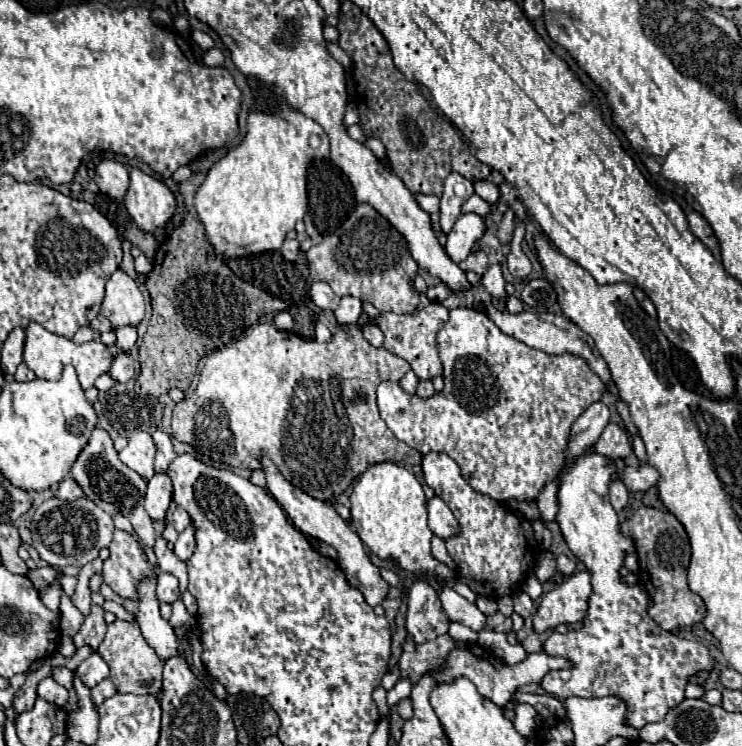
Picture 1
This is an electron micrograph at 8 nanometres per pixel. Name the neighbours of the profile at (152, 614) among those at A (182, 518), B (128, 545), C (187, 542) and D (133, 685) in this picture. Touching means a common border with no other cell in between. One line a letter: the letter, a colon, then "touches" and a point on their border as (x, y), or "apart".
A: apart
B: touches (139, 584)
C: apart
D: touches (147, 642)

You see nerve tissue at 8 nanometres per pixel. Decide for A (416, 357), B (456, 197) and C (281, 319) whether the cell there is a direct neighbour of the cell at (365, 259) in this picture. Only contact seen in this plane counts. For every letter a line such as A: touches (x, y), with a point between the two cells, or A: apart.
A: touches (398, 313)
B: apart
C: apart

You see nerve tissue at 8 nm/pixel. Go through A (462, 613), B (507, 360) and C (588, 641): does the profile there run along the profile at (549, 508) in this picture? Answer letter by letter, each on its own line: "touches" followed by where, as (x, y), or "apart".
A: apart
B: touches (546, 485)
C: touches (557, 498)

